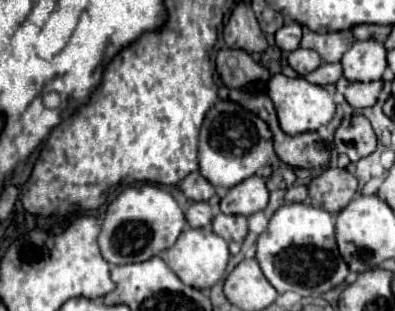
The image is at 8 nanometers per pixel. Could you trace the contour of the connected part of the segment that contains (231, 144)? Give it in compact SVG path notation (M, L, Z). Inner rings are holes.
M217 101L209 109L199 133L199 169L211 185L231 189L265 167L271 155L271 131L267 123L255 113L243 109L233 101Z

